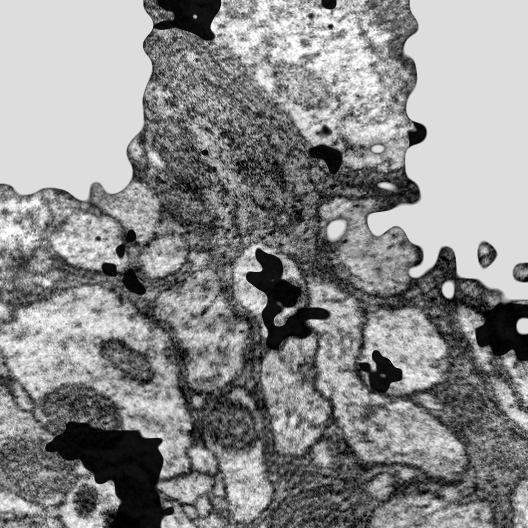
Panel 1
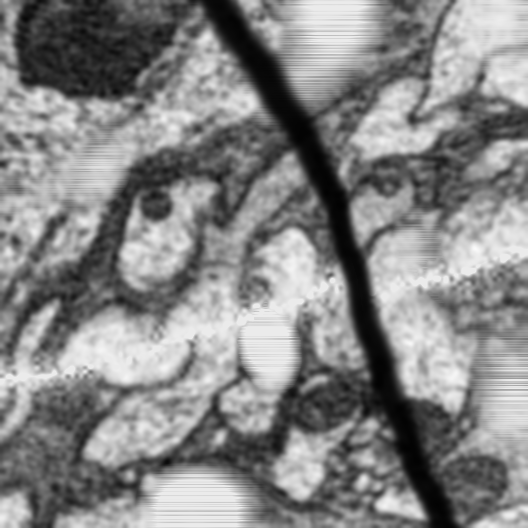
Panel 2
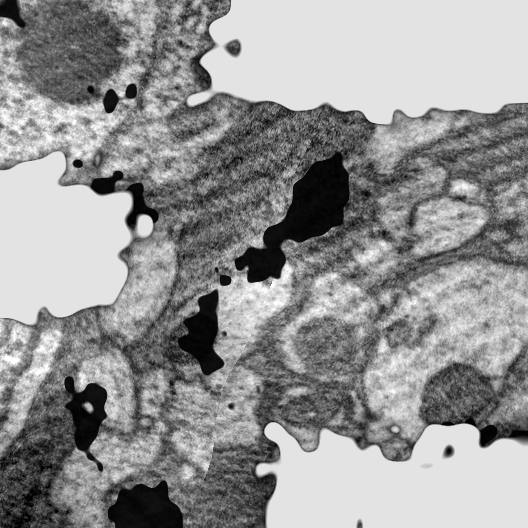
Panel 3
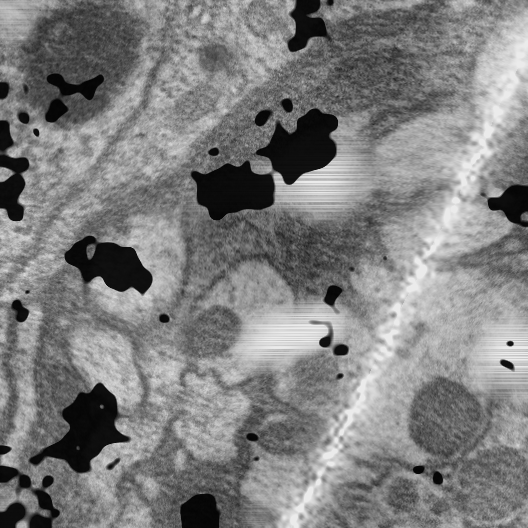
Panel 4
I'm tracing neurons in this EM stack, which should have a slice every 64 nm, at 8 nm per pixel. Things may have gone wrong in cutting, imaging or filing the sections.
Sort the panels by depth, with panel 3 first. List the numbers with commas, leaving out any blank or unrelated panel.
3, 4, 1, 2

